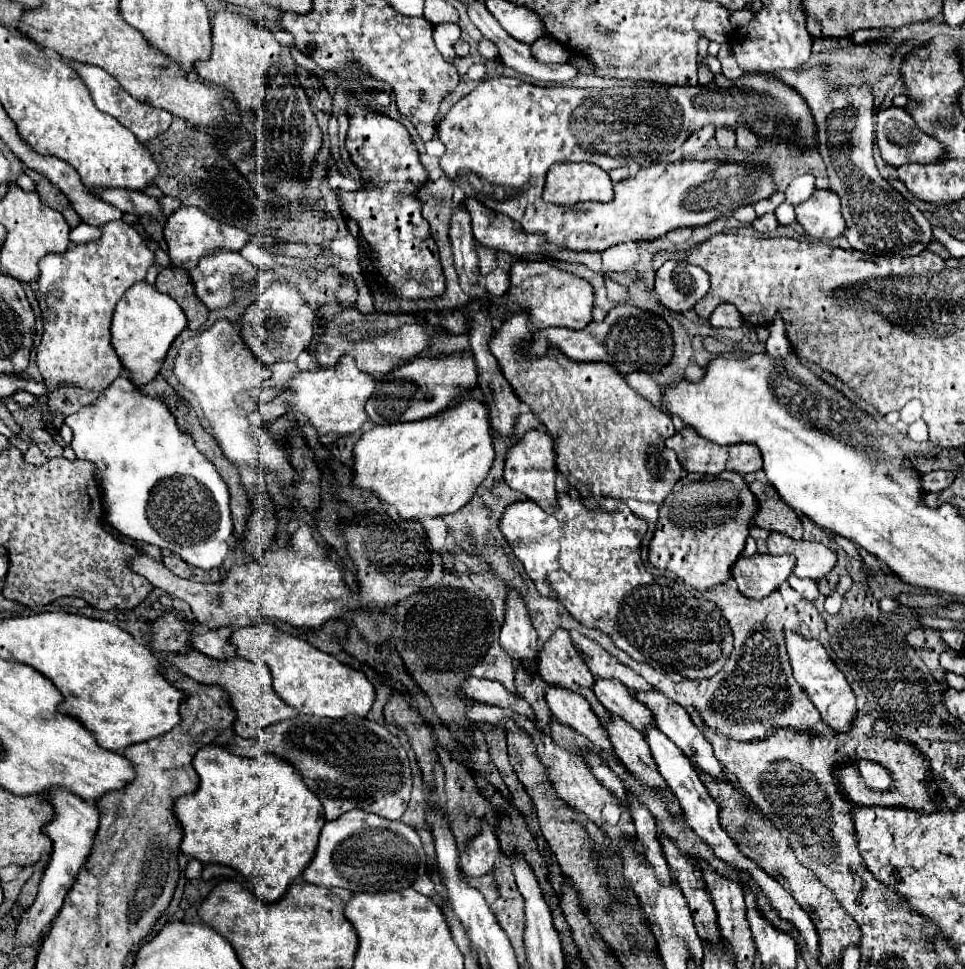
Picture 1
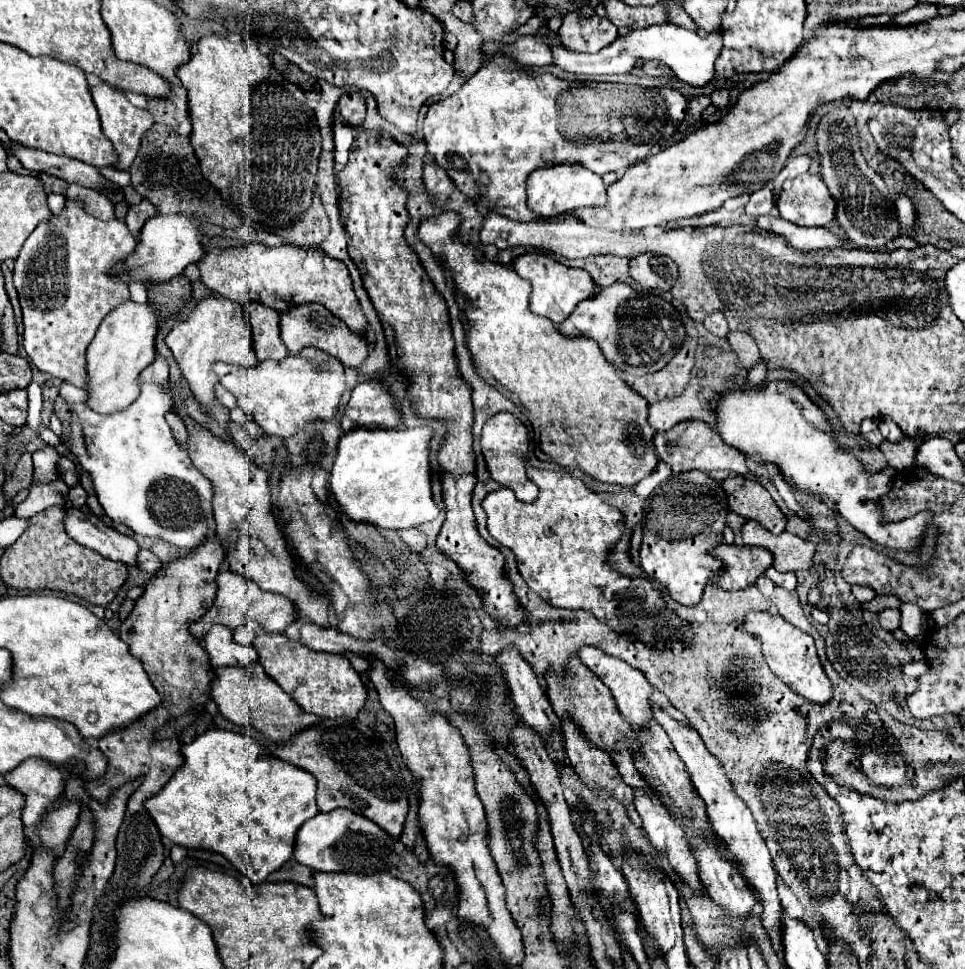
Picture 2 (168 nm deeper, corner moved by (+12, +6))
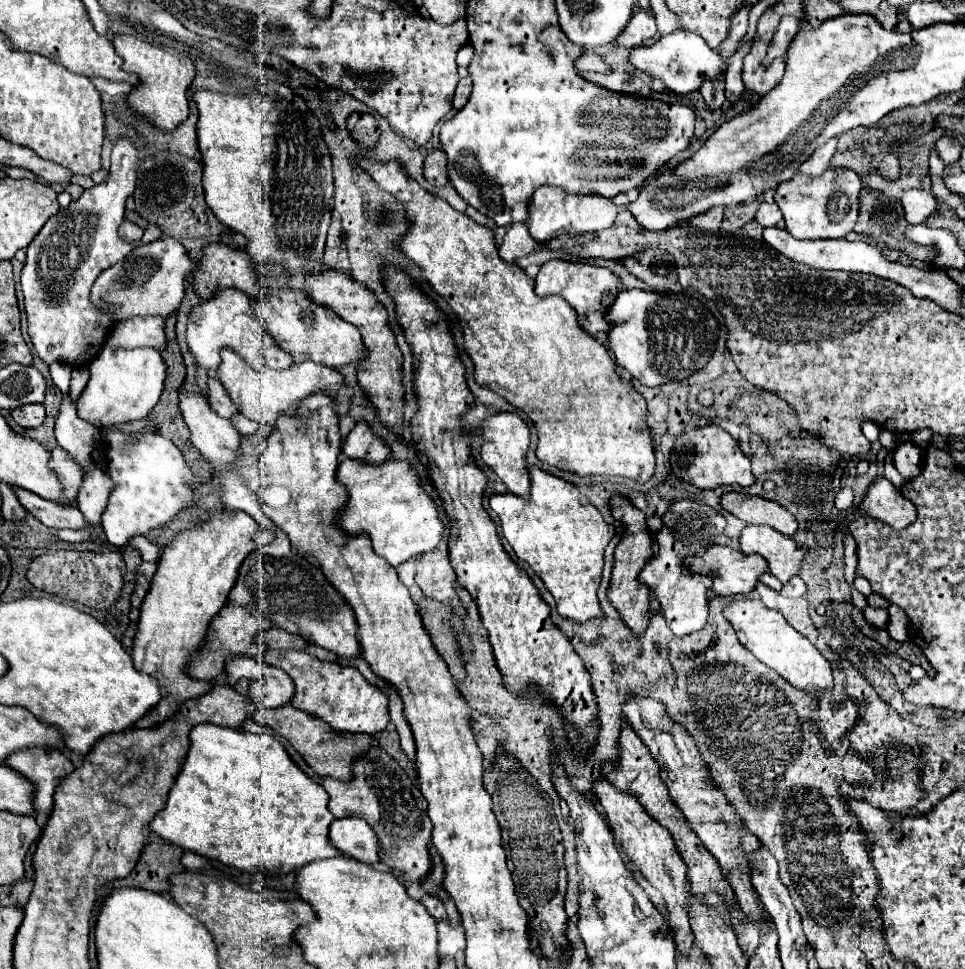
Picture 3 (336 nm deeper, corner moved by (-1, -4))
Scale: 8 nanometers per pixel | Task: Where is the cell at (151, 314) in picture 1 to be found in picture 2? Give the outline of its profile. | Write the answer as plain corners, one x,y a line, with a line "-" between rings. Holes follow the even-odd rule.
127,300
103,318
87,350
89,370
87,404
93,410
101,414
117,412
121,408
127,408
137,398
139,394
137,378
155,358
155,334
157,308
153,308
153,304
135,304
133,300

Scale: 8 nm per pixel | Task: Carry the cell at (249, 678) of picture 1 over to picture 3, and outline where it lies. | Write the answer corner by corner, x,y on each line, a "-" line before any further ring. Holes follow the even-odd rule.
282,704
278,708
266,710
266,708
256,708
256,712
252,714
252,718
262,724
268,726
272,730
278,730
280,736
284,736
298,752
300,756
306,760
306,764
320,776
332,776
338,780
350,780
352,776
352,768
350,762
360,756
362,752
366,752
366,748
370,744
378,744
372,736
368,734
350,734
350,732
336,732
332,730
324,720
318,720
316,716
294,708
292,704

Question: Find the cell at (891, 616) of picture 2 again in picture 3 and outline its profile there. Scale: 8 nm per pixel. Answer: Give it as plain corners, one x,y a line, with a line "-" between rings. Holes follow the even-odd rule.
868,606
864,610
864,616
866,616
866,620
872,626
876,626
880,630
886,630
888,628
888,610
886,608
872,608
872,606

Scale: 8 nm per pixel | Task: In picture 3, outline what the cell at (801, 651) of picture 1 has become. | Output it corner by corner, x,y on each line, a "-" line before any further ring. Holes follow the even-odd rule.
740,598
724,608
724,616
734,626
738,640
768,668
776,670
786,682
790,682
796,690
802,692
826,692
834,688
830,662
816,650
816,646
802,636
796,628
792,628
780,612
766,608
760,600

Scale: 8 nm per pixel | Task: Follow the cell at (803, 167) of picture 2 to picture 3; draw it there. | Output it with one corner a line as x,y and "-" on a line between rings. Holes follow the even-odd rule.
836,138
828,140
824,146
820,146
802,166
800,166
800,172
802,174
808,174
808,176
822,176
822,172
826,172
830,168
830,160
836,152

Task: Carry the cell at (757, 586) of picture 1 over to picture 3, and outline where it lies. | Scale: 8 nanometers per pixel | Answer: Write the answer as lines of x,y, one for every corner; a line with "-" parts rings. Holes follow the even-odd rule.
710,546
694,556
688,556
686,558
686,564
692,572
698,572
698,574
706,574
706,576
712,576
714,584
712,584
712,592
716,596
734,596
734,594
748,594
756,588
760,576
764,572
768,572
768,566
766,566
766,560
762,560
762,556
746,556
744,552
740,550
734,550
734,548
724,548
724,546

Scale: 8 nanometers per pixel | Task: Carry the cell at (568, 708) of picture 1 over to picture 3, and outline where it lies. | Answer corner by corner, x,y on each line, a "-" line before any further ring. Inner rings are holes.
598,778
594,782
594,794
610,824
614,838
620,840
622,848
632,858
632,862
640,868
640,872
648,878
648,882
656,890
660,890
660,894
664,896
666,908
668,908
668,922
670,922
670,928
674,930
676,946
682,952
688,952
694,946
694,934
692,934
692,928
688,922
688,912
686,912
686,900
688,900
684,894
684,890
688,888
686,866
682,864
682,858
674,850
674,840
672,840
670,832
666,832
666,828
662,828
662,824
658,824
650,814
646,814
646,808
642,808
642,804
638,804
638,800
634,800
634,796
614,788
606,778
604,780

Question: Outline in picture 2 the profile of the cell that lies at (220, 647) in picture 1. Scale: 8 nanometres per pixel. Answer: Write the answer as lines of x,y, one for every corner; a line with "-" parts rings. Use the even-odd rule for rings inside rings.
213,626
203,638
203,646
209,652
213,668
243,666
247,670
253,670
259,660
259,654
253,650
253,646
241,646
233,642
233,632
225,626

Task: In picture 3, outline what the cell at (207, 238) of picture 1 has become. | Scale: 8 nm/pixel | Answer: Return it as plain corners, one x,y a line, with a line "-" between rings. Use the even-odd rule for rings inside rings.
162,236
152,244
142,244
126,256
126,260
114,264
98,276
92,288
92,300
100,308
114,312
120,320
132,316
162,316
174,314
184,298
184,282
186,276
192,274
196,268
196,260
190,258
188,250
182,246
180,240
172,236

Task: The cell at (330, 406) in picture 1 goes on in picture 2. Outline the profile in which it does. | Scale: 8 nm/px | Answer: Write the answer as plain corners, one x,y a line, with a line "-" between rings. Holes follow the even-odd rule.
313,346
301,350
301,354
297,356
285,356
279,362
259,362
259,366
255,368
215,362
213,370
219,376
219,382
237,398
239,408
249,418
253,418
267,434
275,434
281,438
293,436
315,418
333,418
345,392
343,364
321,350
313,350

